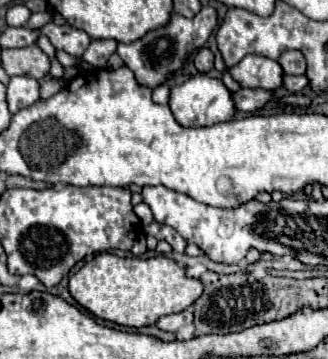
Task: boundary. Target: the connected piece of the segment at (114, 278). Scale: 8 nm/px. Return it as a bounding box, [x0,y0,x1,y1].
[70,252,202,328]

